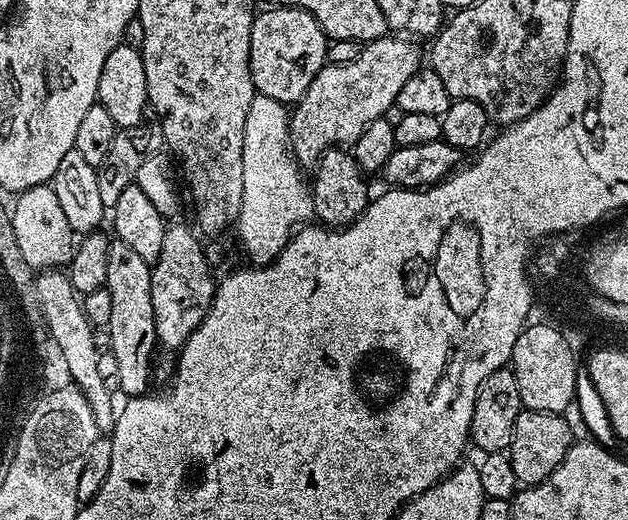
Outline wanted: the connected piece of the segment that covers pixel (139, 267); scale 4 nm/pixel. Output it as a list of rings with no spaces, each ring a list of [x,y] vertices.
[[[120,242],[110,243],[107,258],[107,278],[105,287],[111,294],[111,322],[108,351],[115,358],[119,370],[119,389],[126,397],[143,396],[151,388],[151,365],[159,341],[155,330],[155,306],[151,306],[152,267],[131,246]]]

